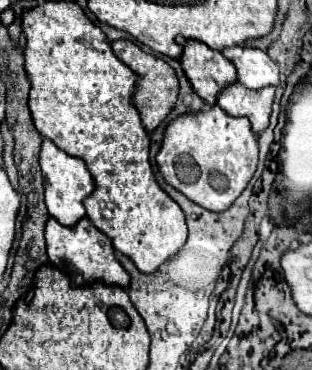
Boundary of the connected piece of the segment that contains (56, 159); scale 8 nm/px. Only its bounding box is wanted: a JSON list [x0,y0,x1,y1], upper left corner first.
[41,139,95,227]

